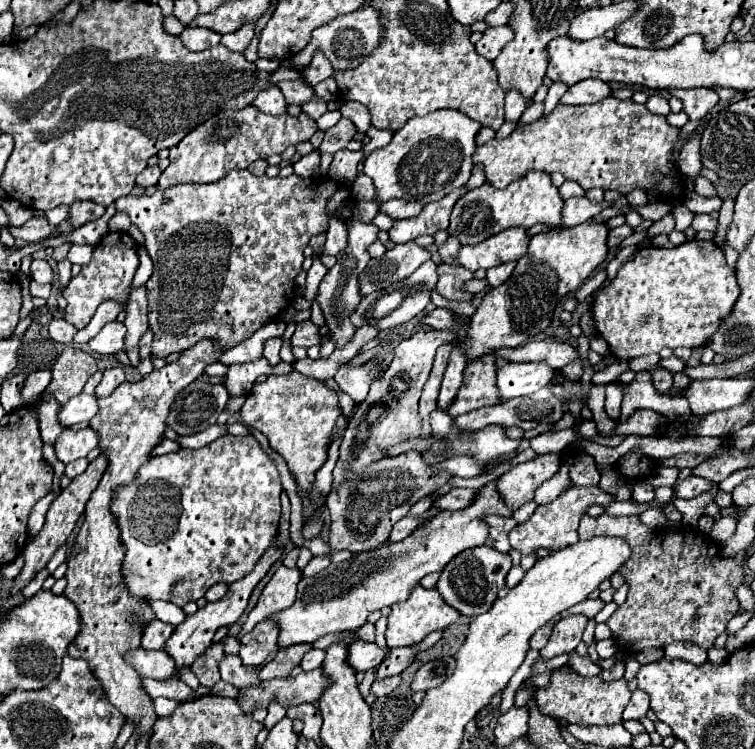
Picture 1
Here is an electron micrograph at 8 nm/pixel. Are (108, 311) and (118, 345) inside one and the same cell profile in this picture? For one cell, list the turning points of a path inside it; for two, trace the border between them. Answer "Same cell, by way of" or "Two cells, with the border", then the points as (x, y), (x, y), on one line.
Two cells, with the border (88, 344), (100, 332), (100, 329), (102, 329), (104, 325), (107, 325), (108, 323), (110, 323), (110, 321), (116, 320)

